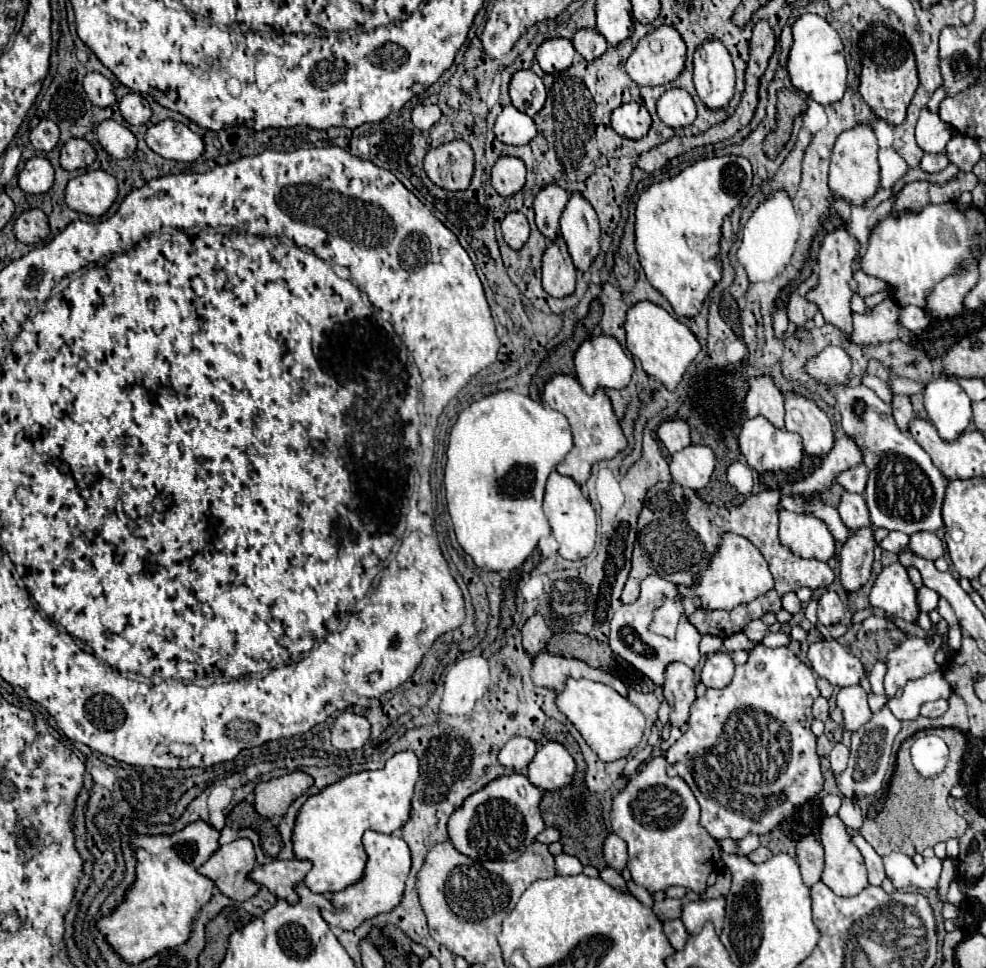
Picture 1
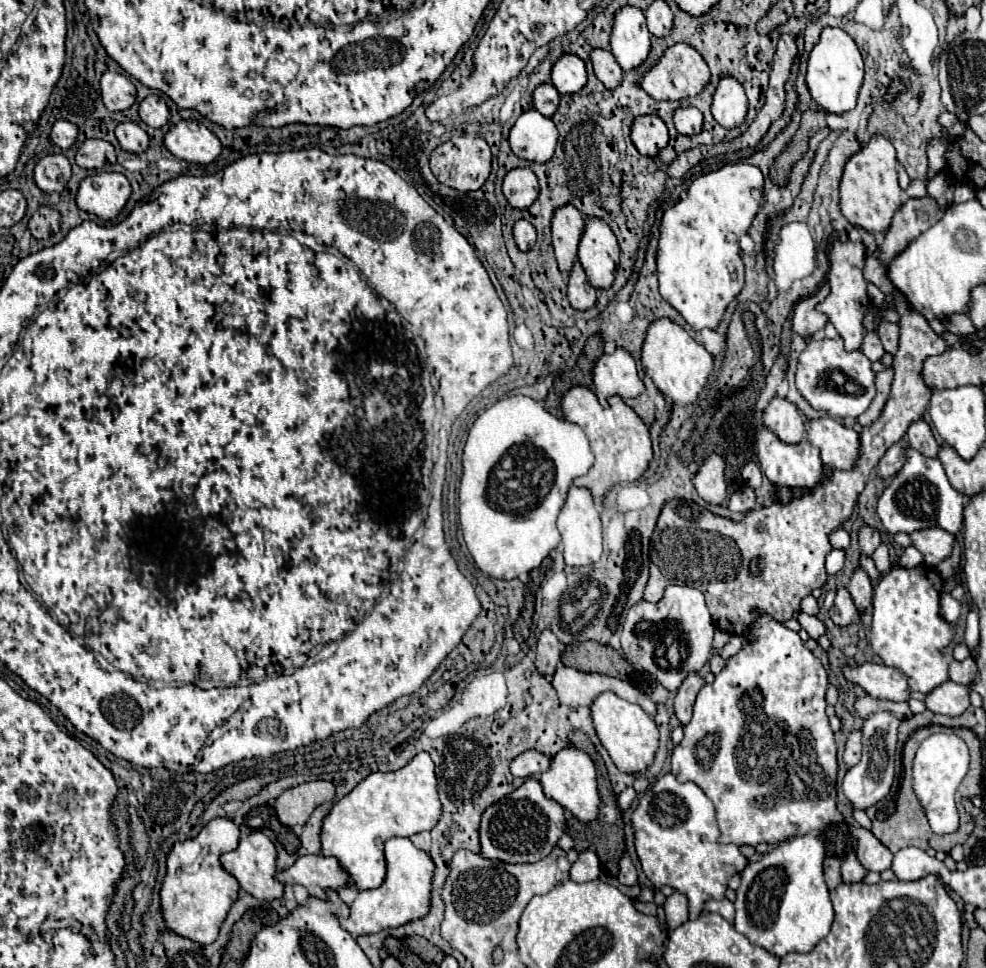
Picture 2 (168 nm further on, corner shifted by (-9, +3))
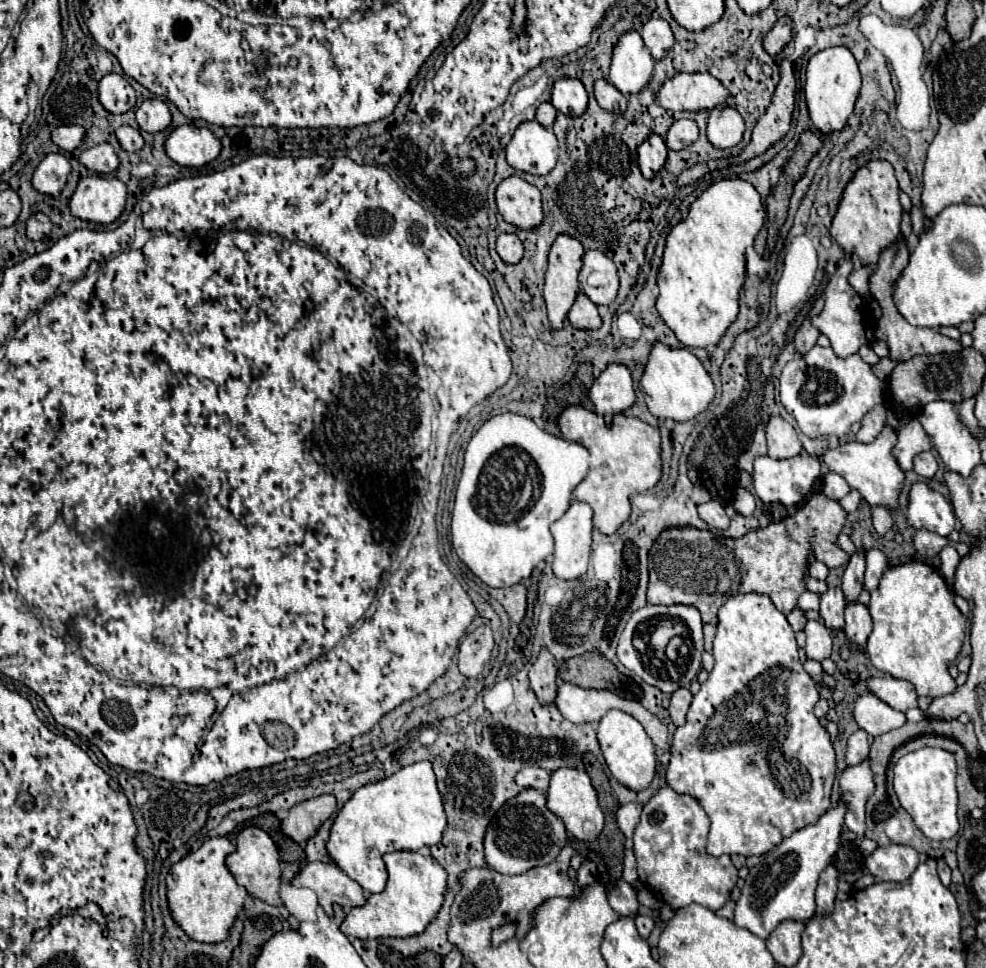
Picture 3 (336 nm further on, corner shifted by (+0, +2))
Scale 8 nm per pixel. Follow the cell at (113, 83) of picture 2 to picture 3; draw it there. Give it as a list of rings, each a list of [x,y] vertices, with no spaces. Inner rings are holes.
[[[108,73],[98,83],[98,99],[108,113],[126,113],[136,103],[132,85],[116,73]]]

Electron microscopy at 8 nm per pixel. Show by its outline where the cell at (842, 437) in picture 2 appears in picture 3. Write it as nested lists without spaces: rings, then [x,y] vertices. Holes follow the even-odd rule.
[[[884,427],[882,433],[872,443],[860,443],[860,441],[842,441],[838,447],[826,447],[820,455],[822,467],[828,473],[838,473],[846,479],[850,487],[862,493],[868,505],[882,505],[882,507],[896,507],[898,493],[902,489],[904,471],[898,467],[896,459],[892,457],[892,447],[896,445],[896,431],[892,427]]]

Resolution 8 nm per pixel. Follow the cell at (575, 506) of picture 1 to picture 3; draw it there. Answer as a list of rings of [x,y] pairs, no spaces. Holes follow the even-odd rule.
[[[572,501],[568,511],[550,527],[554,537],[554,575],[560,579],[578,579],[588,569],[592,545],[592,509],[588,503]]]

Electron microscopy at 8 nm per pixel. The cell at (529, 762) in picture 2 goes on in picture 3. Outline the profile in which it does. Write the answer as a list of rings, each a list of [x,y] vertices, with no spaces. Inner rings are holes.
[[[524,767],[522,771],[516,773],[516,783],[520,787],[532,787],[540,791],[548,789],[548,779],[550,779],[550,773],[544,771],[542,767]]]

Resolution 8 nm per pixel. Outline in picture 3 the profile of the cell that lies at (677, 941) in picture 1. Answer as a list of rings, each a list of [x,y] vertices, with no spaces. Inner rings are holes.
[[[662,787],[644,807],[634,829],[636,869],[642,883],[658,893],[672,909],[700,903],[710,911],[718,911],[728,899],[738,871],[730,855],[712,857],[706,853],[710,819],[706,811],[690,795],[678,795],[670,787]]]

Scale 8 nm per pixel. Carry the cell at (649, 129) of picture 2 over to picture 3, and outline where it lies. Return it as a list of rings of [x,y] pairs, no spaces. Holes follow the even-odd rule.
[[[652,133],[648,135],[648,139],[644,139],[644,143],[640,143],[636,153],[638,153],[638,167],[642,175],[646,179],[652,179],[664,167],[668,147],[660,135]]]

